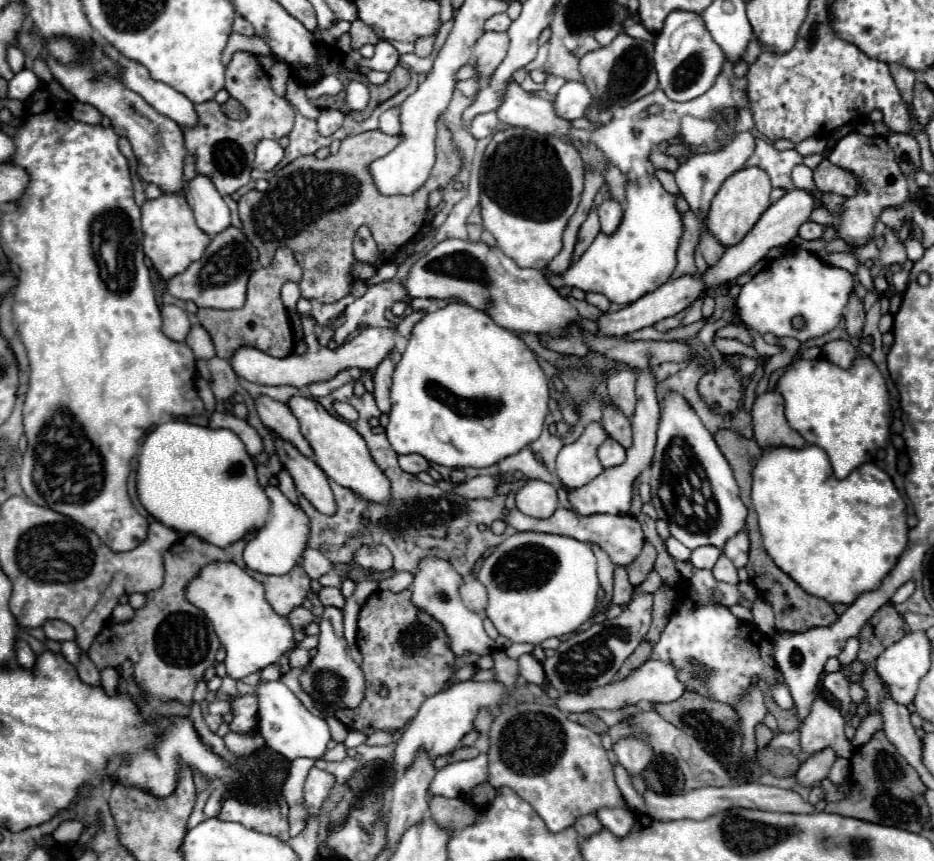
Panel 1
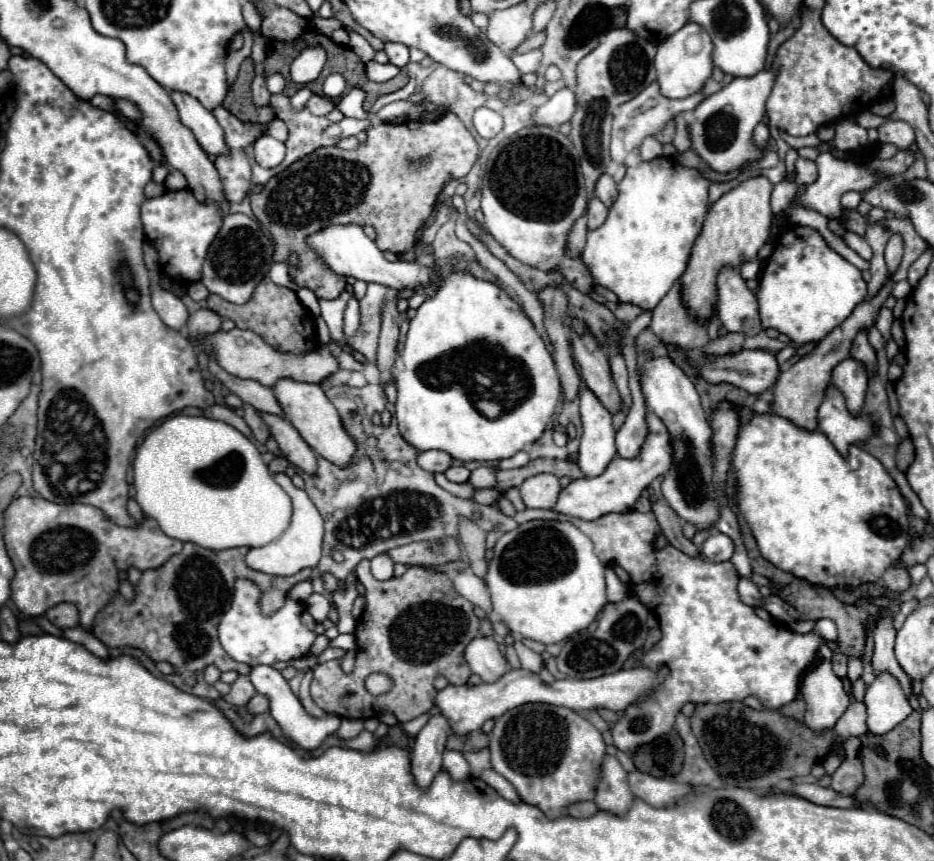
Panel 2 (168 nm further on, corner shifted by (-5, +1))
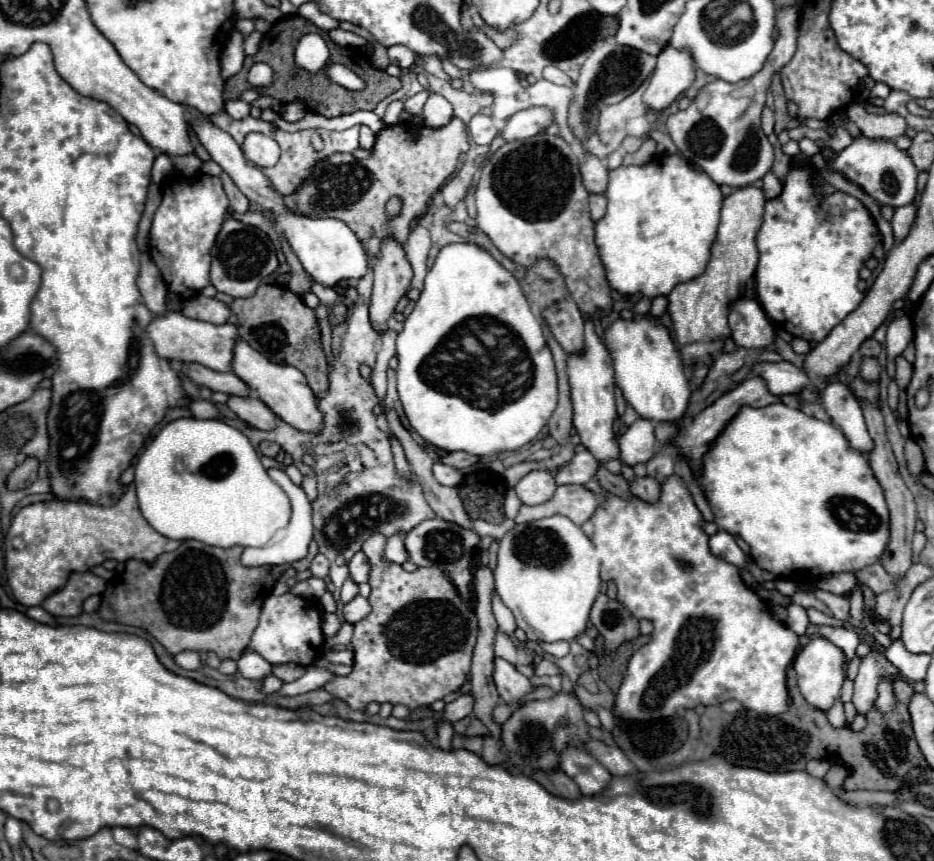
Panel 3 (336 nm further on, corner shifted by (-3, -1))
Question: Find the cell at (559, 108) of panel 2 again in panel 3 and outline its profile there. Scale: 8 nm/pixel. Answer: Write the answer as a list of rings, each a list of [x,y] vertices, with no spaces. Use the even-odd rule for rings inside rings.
[[[543,106],[525,108],[511,116],[511,120],[507,122],[501,136],[505,142],[525,140],[525,138],[531,138],[531,136],[539,134],[541,130],[549,128],[551,124],[553,124],[553,112],[549,108],[543,108]]]

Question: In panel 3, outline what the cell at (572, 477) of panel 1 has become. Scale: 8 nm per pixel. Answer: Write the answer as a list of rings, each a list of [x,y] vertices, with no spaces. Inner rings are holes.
[[[591,318],[585,322],[585,354],[569,356],[567,374],[571,386],[571,402],[573,402],[573,426],[581,438],[581,444],[599,460],[601,464],[619,458],[617,438],[613,434],[613,420],[617,418],[615,410],[615,378],[611,370],[611,358],[603,342],[595,332],[595,324]]]

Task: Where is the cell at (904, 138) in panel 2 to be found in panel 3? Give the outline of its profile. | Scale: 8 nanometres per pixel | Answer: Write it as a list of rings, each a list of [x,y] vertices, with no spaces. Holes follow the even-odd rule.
[[[851,104],[847,108],[847,116],[859,126],[863,136],[867,138],[883,138],[883,140],[895,140],[905,134],[907,122],[899,114],[883,114],[875,116],[865,112],[861,104]]]

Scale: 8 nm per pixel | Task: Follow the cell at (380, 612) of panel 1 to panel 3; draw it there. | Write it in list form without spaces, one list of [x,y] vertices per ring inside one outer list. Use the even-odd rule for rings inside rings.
[[[373,534],[363,544],[363,554],[371,564],[371,614],[355,624],[355,634],[351,638],[355,648],[353,672],[349,676],[335,676],[329,680],[323,690],[327,690],[333,698],[343,700],[351,710],[363,710],[369,702],[389,702],[401,704],[409,710],[417,710],[421,706],[431,706],[437,700],[443,700],[447,694],[457,692],[465,682],[471,668],[471,654],[475,648],[477,616],[471,610],[469,602],[463,600],[455,588],[455,584],[445,576],[445,572],[437,568],[417,568],[415,572],[405,572],[399,564],[385,564],[381,560],[385,548],[385,536]]]

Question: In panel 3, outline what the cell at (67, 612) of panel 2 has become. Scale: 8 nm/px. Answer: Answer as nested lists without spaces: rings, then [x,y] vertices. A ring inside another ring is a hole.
[[[91,572],[71,574],[67,586],[61,588],[59,592],[55,592],[53,596],[49,596],[43,602],[43,608],[51,616],[63,616],[63,618],[79,616],[83,610],[83,600],[89,598],[93,592],[103,592],[105,584],[107,582],[103,578],[99,578]]]

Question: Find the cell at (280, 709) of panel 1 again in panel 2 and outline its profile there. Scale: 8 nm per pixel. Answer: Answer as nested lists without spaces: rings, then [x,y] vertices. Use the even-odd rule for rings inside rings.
[[[261,664],[261,666],[255,666],[255,668],[251,668],[251,670],[253,670],[253,686],[255,686],[255,690],[257,690],[259,694],[265,694],[265,696],[271,700],[269,710],[271,710],[273,718],[279,722],[283,734],[285,734],[289,740],[293,740],[297,746],[301,746],[301,748],[305,748],[305,750],[313,750],[313,748],[317,748],[329,734],[333,734],[333,732],[339,728],[339,722],[341,722],[339,716],[333,716],[333,714],[329,714],[329,716],[325,716],[325,718],[313,718],[313,716],[309,716],[309,714],[305,712],[303,704],[301,704],[301,702],[293,696],[293,692],[289,690],[287,680],[285,680],[285,678],[281,676],[281,672],[275,670],[273,666]]]

